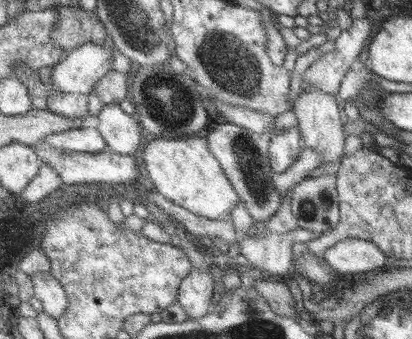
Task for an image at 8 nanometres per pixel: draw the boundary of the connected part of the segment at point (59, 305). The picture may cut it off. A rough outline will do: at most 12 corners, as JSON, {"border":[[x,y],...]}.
{"border":[[52,272],[33,276],[44,313],[60,320],[69,311],[66,287]]}

